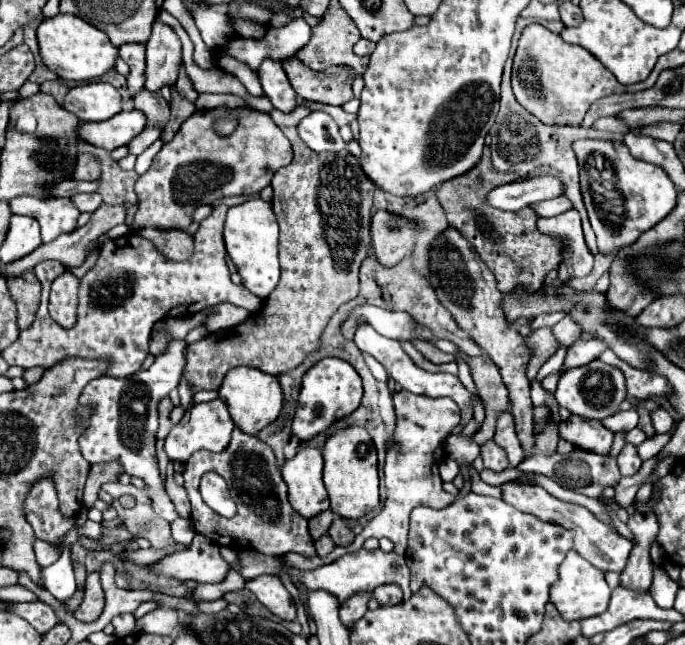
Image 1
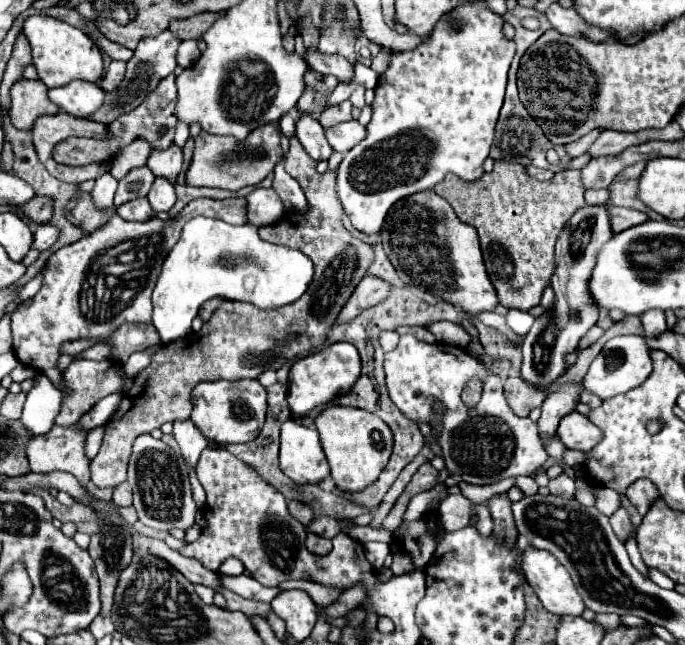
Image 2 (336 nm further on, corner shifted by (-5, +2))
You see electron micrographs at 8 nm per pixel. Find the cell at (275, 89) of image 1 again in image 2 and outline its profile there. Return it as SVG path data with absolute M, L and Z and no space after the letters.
M302 113L298 117L298 121L296 121L296 137L300 139L306 153L316 161L328 159L332 155L332 147L326 143L322 125L310 113Z

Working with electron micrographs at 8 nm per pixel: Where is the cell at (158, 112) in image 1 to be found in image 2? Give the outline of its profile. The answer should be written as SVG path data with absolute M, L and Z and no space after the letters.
M170 145L170 149L152 149L146 165L154 175L166 177L170 179L170 183L174 183L182 167L182 149L176 145Z

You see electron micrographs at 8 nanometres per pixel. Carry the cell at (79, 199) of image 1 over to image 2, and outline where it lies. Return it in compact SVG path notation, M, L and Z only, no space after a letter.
M48 221L48 225L40 225L36 229L32 247L40 249L40 251L46 251L46 249L50 249L54 245L54 241L58 241L58 237L60 237L60 229L52 221Z

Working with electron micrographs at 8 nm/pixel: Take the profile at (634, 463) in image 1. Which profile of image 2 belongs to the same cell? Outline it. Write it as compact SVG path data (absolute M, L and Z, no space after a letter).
M638 479L638 481L634 481L634 485L630 485L626 489L626 495L634 503L634 507L640 511L640 515L644 515L648 511L648 507L652 505L652 501L658 497L658 489L654 489L652 481Z

